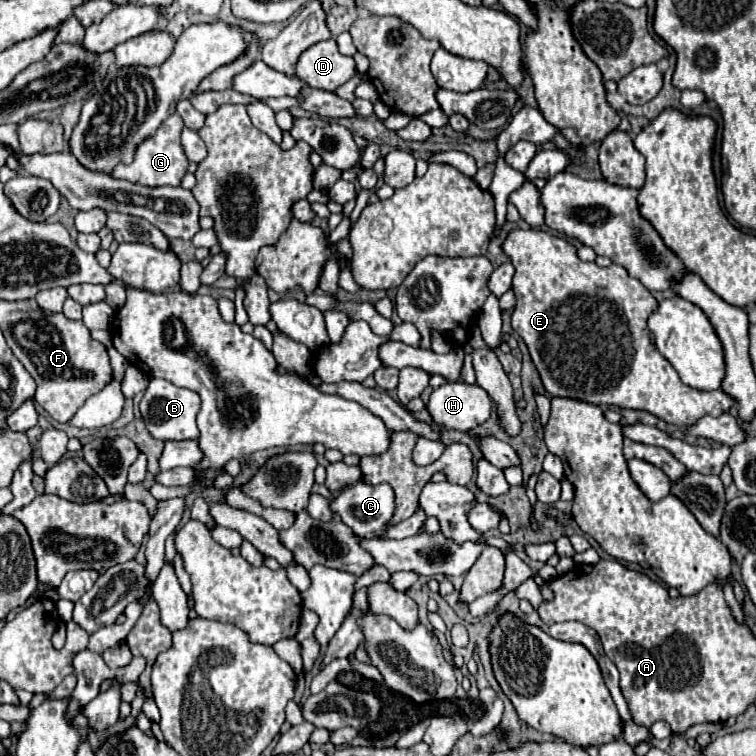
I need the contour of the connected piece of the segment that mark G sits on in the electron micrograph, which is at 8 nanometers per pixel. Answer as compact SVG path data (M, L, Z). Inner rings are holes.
M171 114L159 126L159 130L137 148L135 160L131 164L117 166L117 170L113 170L111 176L123 178L123 180L133 182L133 184L151 186L151 188L155 188L155 186L179 186L183 176L187 174L187 166L189 166L189 160L185 156L185 148L181 144L181 130L183 128L185 128L185 124L183 124L181 116L179 114Z

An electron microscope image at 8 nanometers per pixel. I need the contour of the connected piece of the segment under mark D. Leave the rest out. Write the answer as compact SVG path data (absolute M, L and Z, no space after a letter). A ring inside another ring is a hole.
M333 38L317 42L311 48L307 48L299 56L295 72L295 76L307 82L311 88L327 92L335 92L355 74L357 74L355 60L351 56L343 56L337 50L337 42Z

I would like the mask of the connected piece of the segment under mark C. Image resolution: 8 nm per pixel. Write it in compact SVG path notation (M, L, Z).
M357 482L331 498L329 506L355 534L373 538L389 526L393 514L393 490L389 484L371 486Z

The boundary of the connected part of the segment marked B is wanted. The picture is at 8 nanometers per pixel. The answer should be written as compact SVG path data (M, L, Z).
M151 378L143 398L141 398L141 416L147 424L147 430L157 440L195 440L199 438L199 428L195 424L199 412L199 396L187 388L179 388L163 378Z

